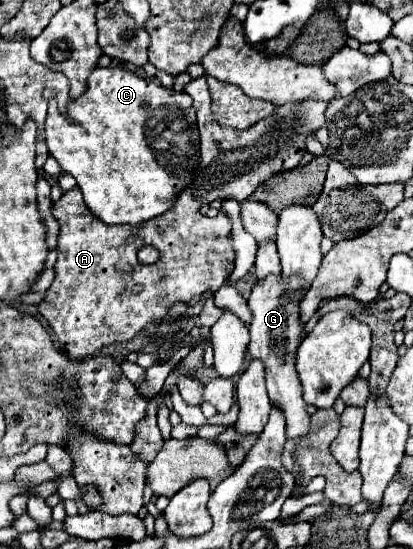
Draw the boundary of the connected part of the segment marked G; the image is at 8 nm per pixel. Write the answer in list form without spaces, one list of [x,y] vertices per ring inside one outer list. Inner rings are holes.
[[[269,274],[267,278],[259,280],[251,288],[249,296],[249,308],[253,312],[253,322],[251,322],[251,344],[249,352],[253,358],[259,358],[265,364],[267,372],[267,390],[271,404],[275,404],[287,422],[287,438],[289,440],[299,440],[309,434],[309,412],[307,404],[303,400],[303,388],[295,370],[295,358],[297,358],[297,348],[303,340],[303,324],[299,320],[299,302],[301,294],[307,292],[309,286],[301,276],[291,276],[285,280],[281,274]]]

